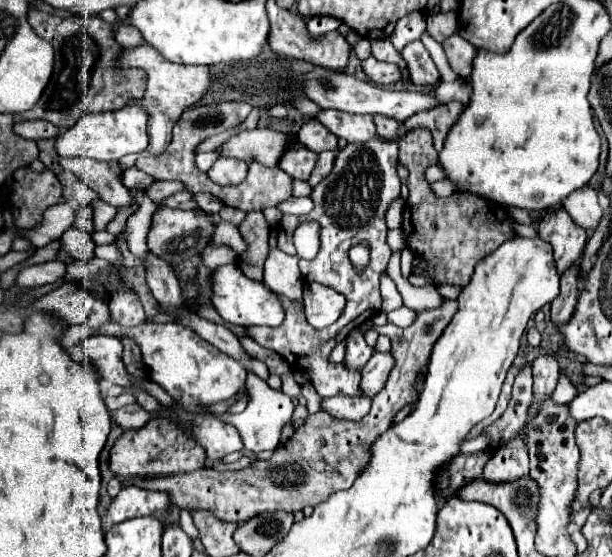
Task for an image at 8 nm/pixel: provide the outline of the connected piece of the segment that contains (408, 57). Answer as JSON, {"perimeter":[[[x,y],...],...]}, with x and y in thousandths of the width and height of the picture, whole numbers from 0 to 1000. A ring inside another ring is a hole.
{"perimeter":[[[678,74],[672,81],[665,81],[658,92],[655,92],[658,106],[665,110],[668,117],[668,127],[672,127],[672,142],[678,153],[714,153],[717,149],[717,127],[701,99],[701,92],[691,84],[688,74]]]}

